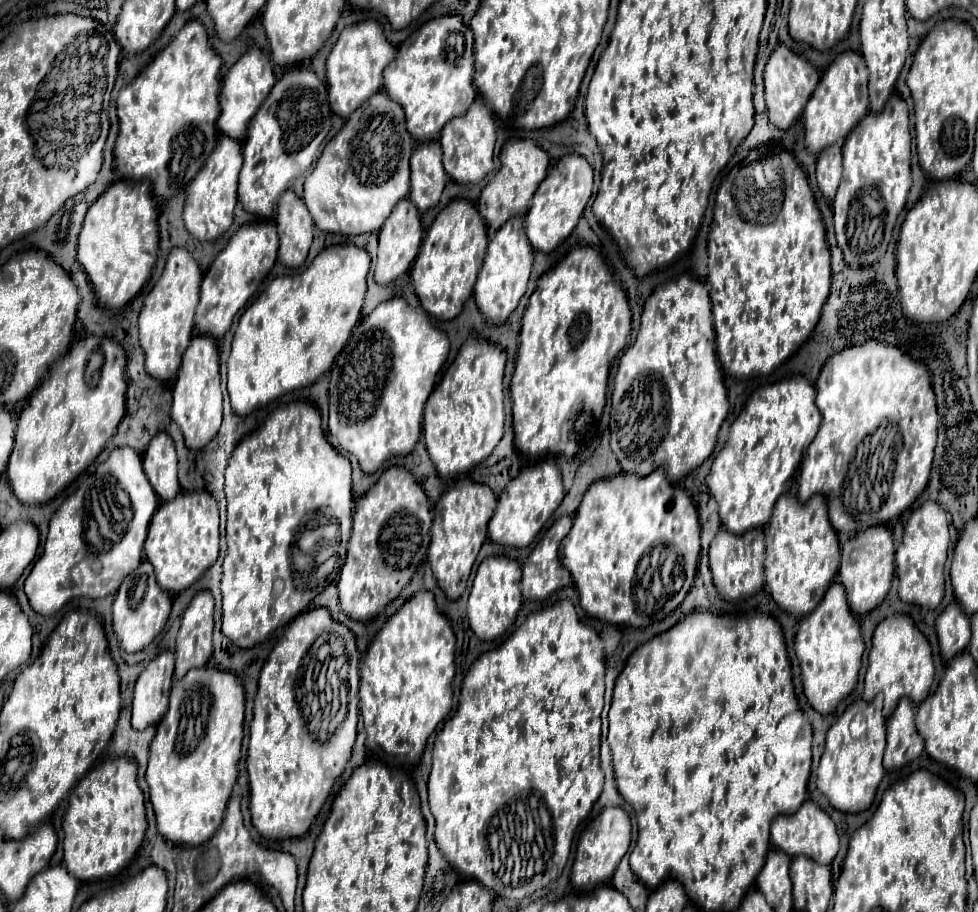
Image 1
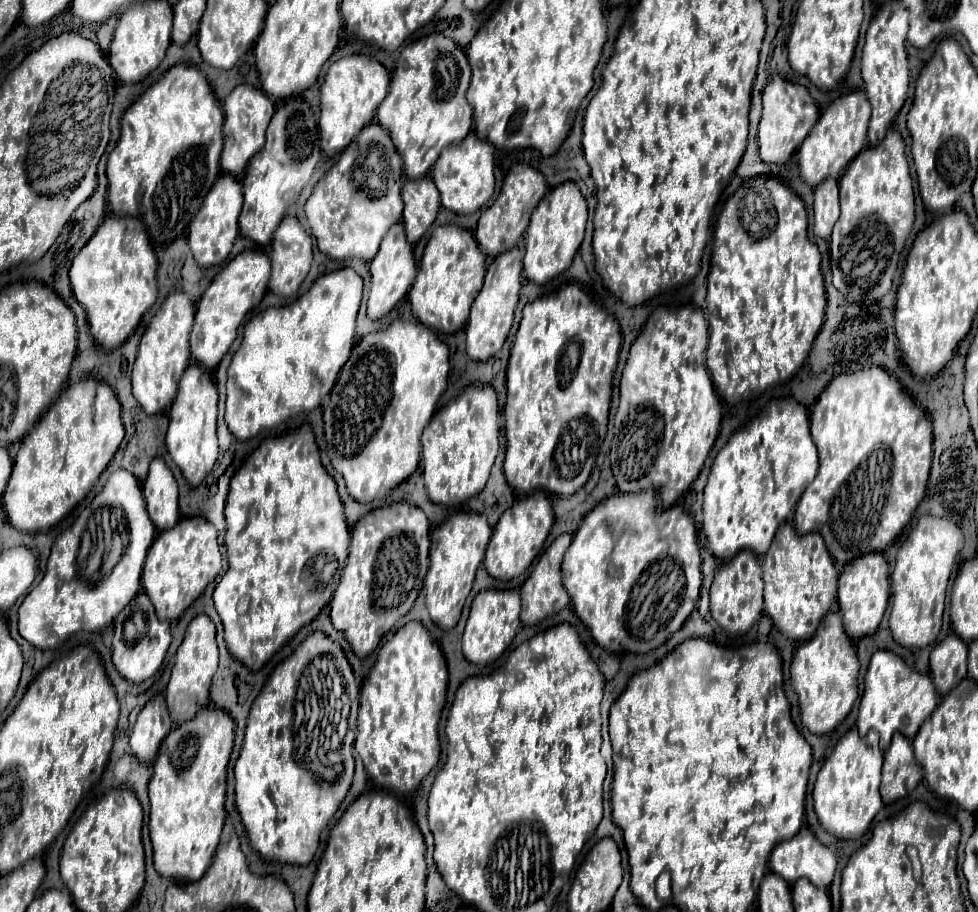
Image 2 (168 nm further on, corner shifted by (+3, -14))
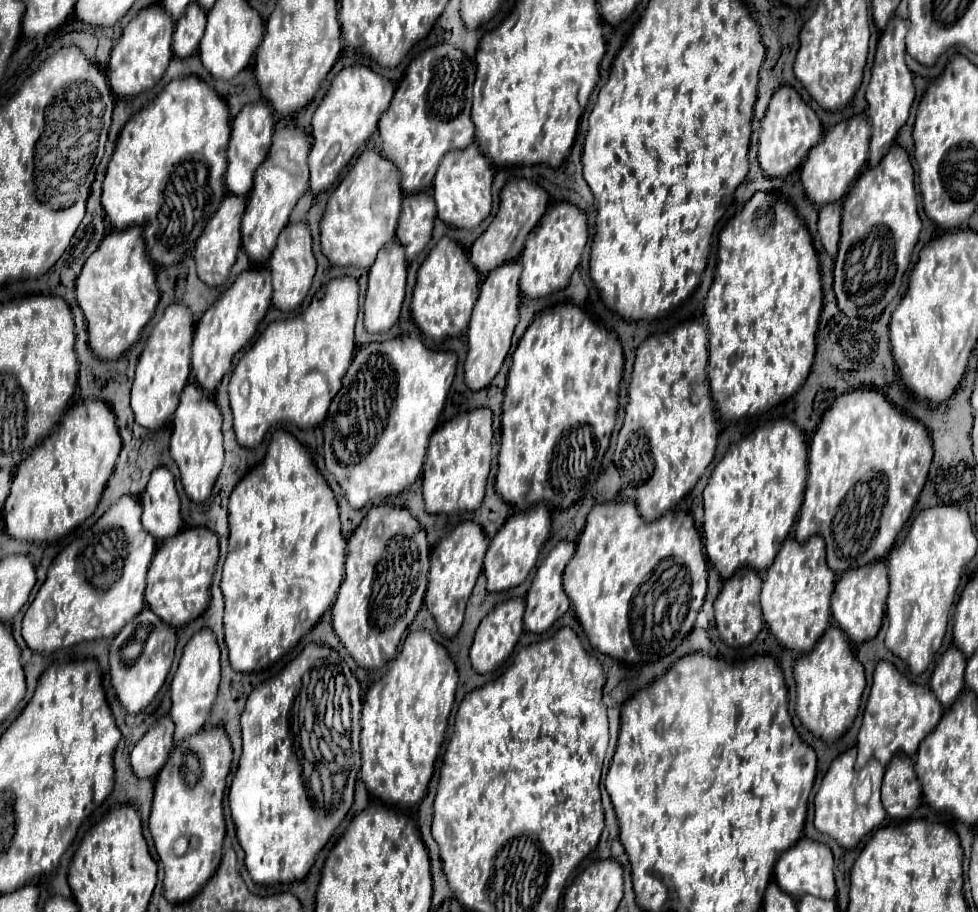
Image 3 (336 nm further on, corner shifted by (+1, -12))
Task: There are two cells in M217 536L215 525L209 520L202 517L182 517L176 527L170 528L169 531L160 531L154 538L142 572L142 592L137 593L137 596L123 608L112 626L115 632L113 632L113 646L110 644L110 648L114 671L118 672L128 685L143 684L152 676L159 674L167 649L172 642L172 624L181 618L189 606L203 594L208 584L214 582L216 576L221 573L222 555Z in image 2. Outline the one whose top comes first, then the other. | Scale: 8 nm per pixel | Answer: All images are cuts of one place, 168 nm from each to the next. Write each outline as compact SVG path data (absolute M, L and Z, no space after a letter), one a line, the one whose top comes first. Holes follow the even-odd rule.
M182 517L176 527L157 533L145 559L142 591L151 599L160 620L172 625L221 573L217 536L215 525L202 517Z
M143 591L137 593L114 620L113 646L110 644L111 659L114 671L118 672L128 685L143 684L152 676L159 674L167 649L172 642L171 626L170 622L158 618L151 599Z

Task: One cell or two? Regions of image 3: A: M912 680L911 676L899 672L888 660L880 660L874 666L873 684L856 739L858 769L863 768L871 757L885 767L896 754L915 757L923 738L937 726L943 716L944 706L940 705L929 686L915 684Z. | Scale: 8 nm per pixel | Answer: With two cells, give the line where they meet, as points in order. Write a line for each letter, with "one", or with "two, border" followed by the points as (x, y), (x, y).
A: one

